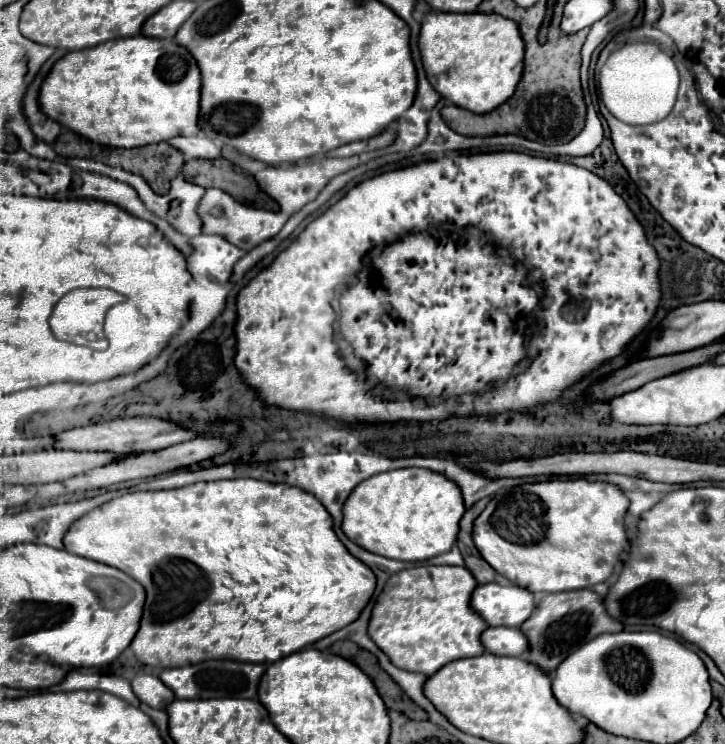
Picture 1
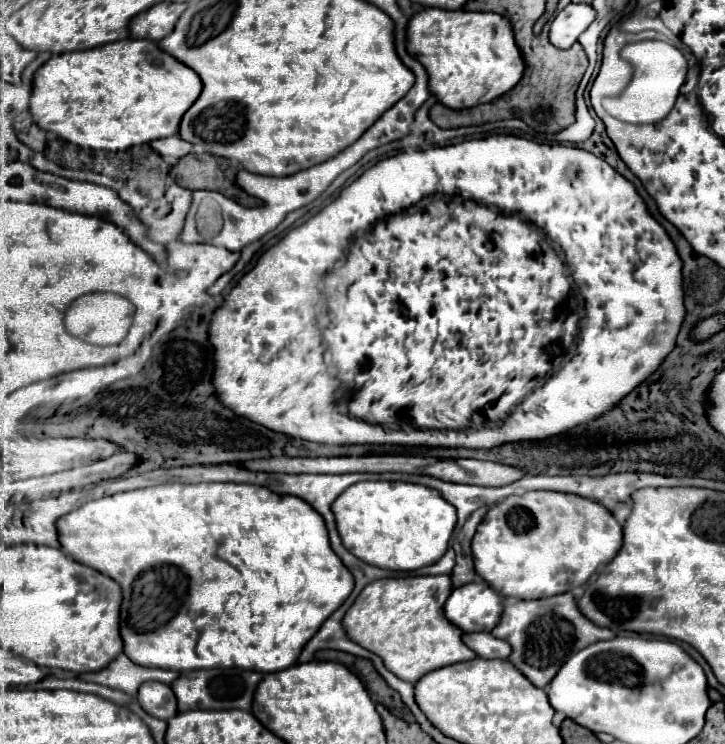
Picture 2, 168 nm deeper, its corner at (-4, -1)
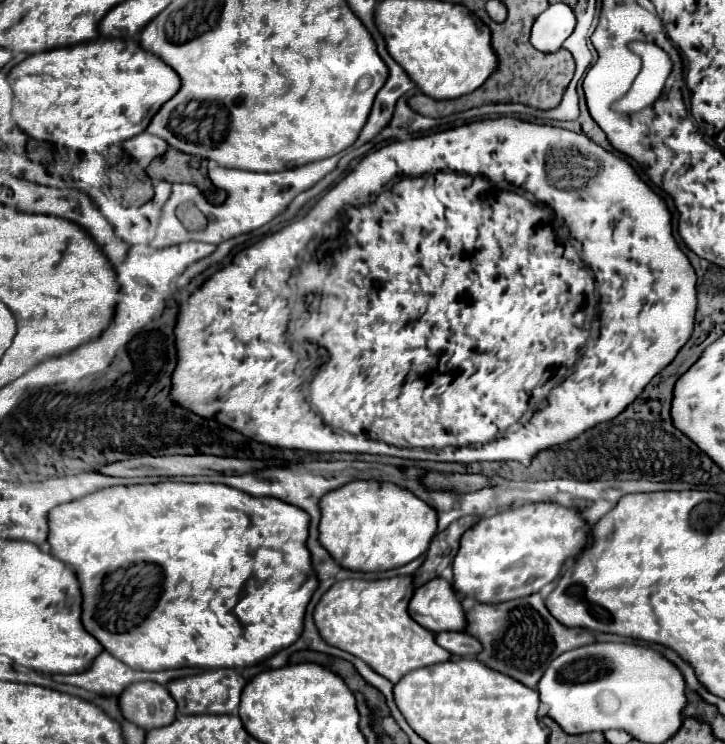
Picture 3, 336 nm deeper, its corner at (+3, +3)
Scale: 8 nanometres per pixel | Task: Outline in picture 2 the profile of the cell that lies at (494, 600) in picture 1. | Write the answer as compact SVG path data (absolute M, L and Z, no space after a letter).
M470 582L450 592L448 600L444 602L444 618L462 632L490 632L492 626L496 626L496 622L500 620L500 606L500 596L490 590L488 584Z

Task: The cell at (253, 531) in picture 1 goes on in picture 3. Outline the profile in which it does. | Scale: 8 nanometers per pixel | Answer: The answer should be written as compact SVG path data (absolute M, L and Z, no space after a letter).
M161 482L161 484L135 484L135 486L111 486L97 490L79 500L61 504L49 512L49 544L53 556L67 562L81 582L83 592L83 626L93 634L105 650L117 660L125 662L133 670L169 670L169 668L247 668L259 664L279 650L291 646L303 632L303 620L311 596L319 588L317 572L313 570L309 550L305 550L305 534L309 534L309 514L277 502L277 498L253 498L241 490L233 490L225 484L185 484L185 482Z

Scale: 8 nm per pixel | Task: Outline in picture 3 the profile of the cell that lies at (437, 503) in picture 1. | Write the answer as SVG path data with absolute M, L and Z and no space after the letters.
M353 480L325 494L319 506L321 506L319 540L329 550L329 554L343 568L349 568L349 570L379 572L379 570L391 570L391 568L405 566L429 550L429 542L433 540L433 534L437 532L437 512L429 508L429 504L425 504L421 498L417 498L411 490L397 486L393 482Z

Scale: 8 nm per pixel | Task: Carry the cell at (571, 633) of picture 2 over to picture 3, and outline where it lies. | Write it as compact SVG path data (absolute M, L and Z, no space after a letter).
M531 594L527 598L501 604L477 604L467 612L467 632L481 640L483 652L477 656L489 668L503 672L529 688L535 688L549 662L567 650L595 642L595 632L587 628L567 628L549 614L545 598Z

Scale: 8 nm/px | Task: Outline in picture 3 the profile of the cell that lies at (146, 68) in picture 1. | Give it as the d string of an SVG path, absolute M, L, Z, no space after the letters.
M97 38L67 48L31 54L9 72L9 82L15 92L11 112L15 124L31 138L61 144L79 152L101 152L111 144L121 144L145 132L153 114L157 114L157 110L181 88L181 78L171 66L159 56L143 50L137 40L129 38Z

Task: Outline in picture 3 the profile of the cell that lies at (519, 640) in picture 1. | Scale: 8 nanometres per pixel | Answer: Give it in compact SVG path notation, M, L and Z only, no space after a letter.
M439 632L437 644L459 656L477 656L481 652L481 642L467 632Z

